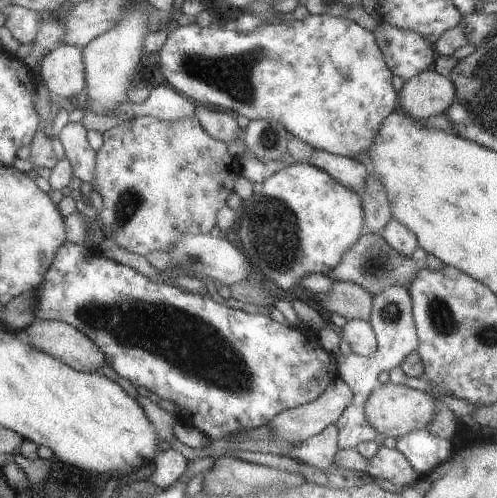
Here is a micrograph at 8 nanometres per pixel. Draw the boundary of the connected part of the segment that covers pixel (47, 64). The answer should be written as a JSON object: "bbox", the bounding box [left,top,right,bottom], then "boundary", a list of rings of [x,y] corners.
{"bbox":[37,44,85,99],"boundary":[[[61,44],[49,52],[40,62],[40,71],[37,73],[38,81],[46,86],[50,94],[58,98],[74,99],[77,94],[84,92],[85,66],[82,60],[82,49],[76,45]]]}

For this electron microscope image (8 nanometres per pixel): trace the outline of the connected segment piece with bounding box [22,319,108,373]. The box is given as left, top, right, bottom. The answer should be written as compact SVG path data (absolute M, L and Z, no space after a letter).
M34 319L22 332L26 332L29 345L61 360L74 370L95 373L100 367L108 365L106 355L98 345L71 324L52 319Z

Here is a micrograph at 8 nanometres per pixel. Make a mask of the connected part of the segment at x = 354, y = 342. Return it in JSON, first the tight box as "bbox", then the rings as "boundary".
{"bbox":[339,319,377,356],"boundary":[[[350,319],[340,329],[339,336],[348,342],[352,352],[362,356],[371,356],[375,351],[377,342],[370,323],[364,319]]]}

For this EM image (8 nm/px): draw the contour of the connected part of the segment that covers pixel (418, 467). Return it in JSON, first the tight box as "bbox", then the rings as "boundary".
{"bbox":[396,429,452,476],"boundary":[[[427,429],[412,431],[401,436],[396,448],[420,476],[426,476],[444,461],[452,458],[450,439],[430,434]]]}

